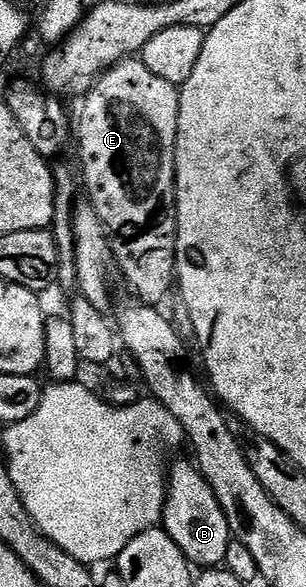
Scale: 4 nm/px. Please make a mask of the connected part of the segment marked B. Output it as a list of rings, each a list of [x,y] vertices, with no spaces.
[[[179,461],[169,469],[167,496],[164,499],[161,525],[178,548],[185,553],[188,562],[203,569],[220,566],[226,557],[233,536],[228,519],[220,507],[215,494],[198,468],[189,461]]]

